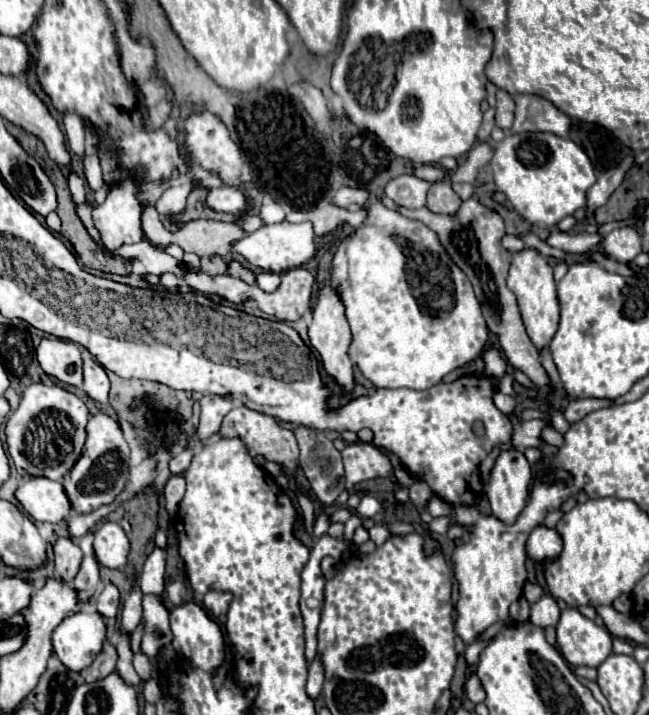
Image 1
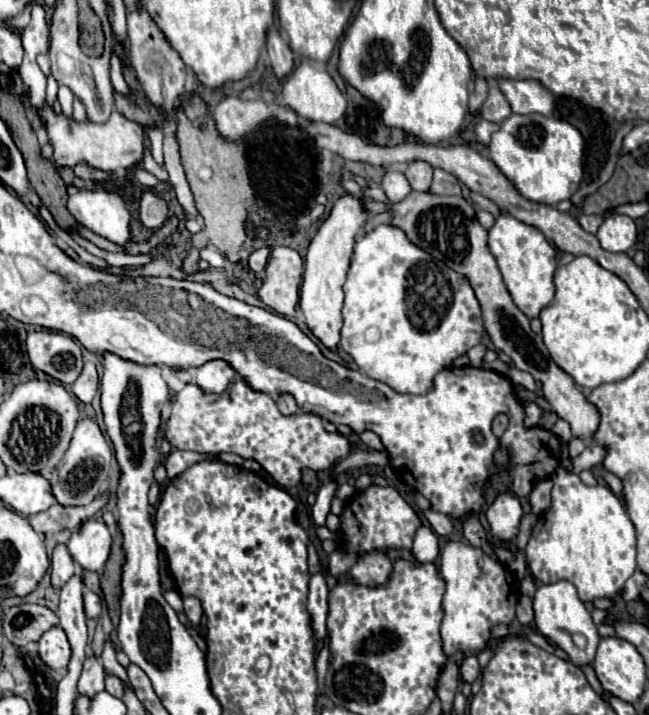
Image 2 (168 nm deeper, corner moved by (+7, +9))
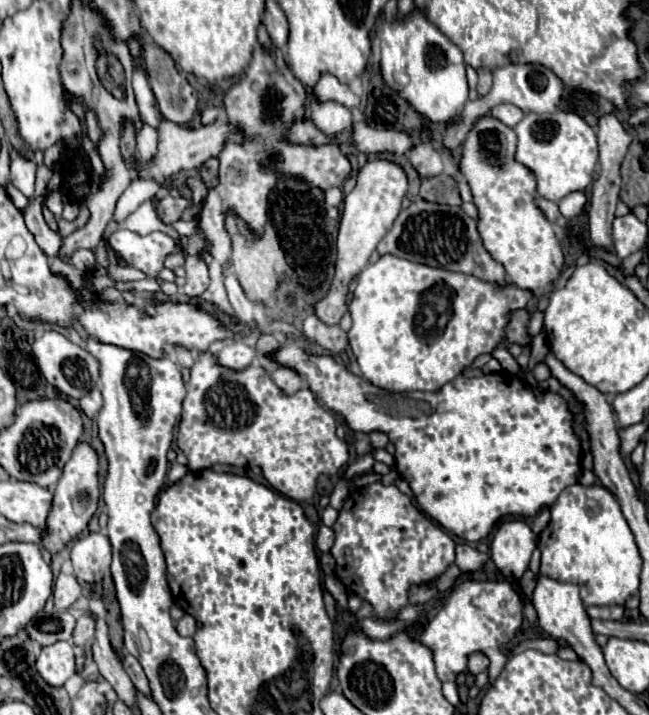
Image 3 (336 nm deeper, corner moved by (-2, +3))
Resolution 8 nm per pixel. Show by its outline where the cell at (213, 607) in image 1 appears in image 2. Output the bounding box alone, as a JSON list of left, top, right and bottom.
[184,597,204,627]

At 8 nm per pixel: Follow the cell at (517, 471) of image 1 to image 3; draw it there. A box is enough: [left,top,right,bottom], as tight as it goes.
[491,521,537,581]

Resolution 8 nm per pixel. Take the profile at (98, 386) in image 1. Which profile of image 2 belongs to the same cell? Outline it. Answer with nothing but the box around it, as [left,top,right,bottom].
[72,359,98,403]

